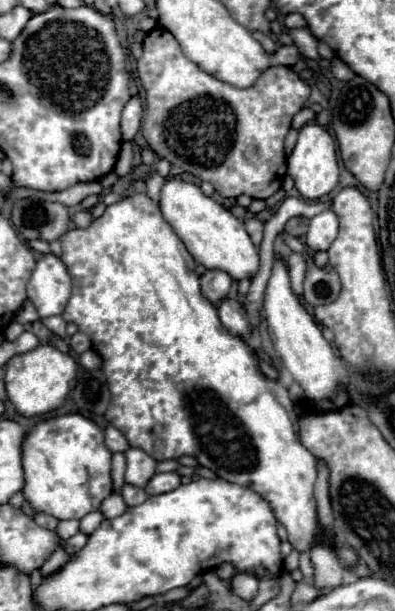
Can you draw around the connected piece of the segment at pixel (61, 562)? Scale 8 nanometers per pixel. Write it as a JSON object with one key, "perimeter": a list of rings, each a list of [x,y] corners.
{"perimeter":[[[57,548],[55,552],[53,552],[53,556],[43,564],[43,568],[41,568],[41,574],[43,574],[43,578],[47,578],[49,574],[55,574],[61,566],[65,566],[65,562],[69,560],[69,554],[63,550],[63,548]]]}

